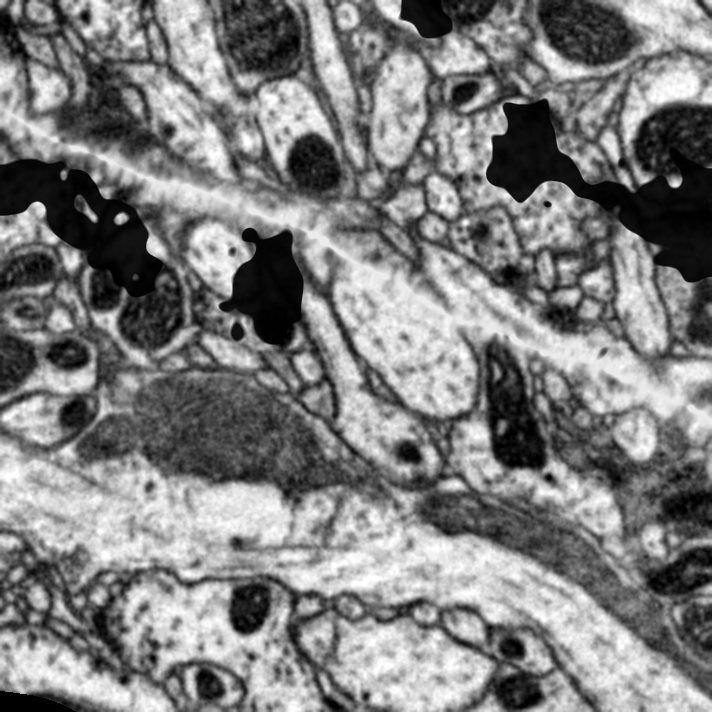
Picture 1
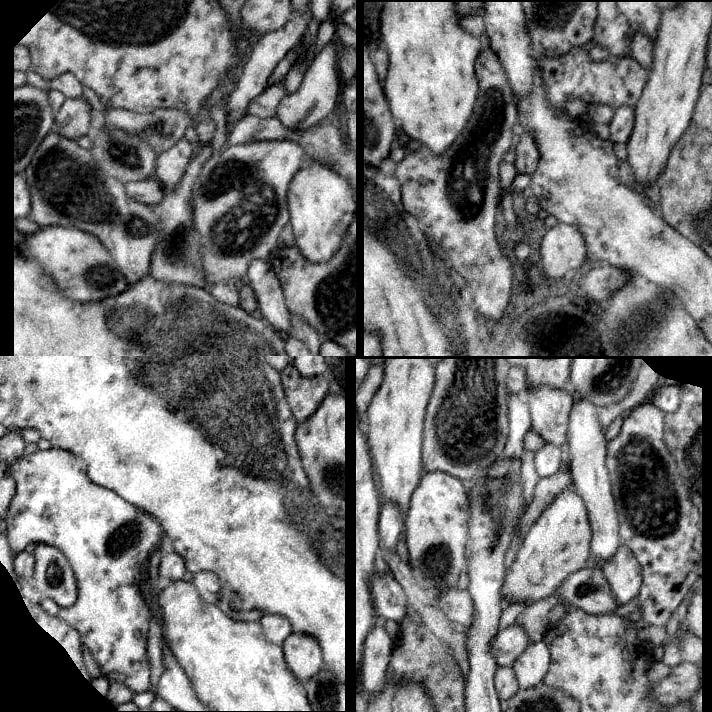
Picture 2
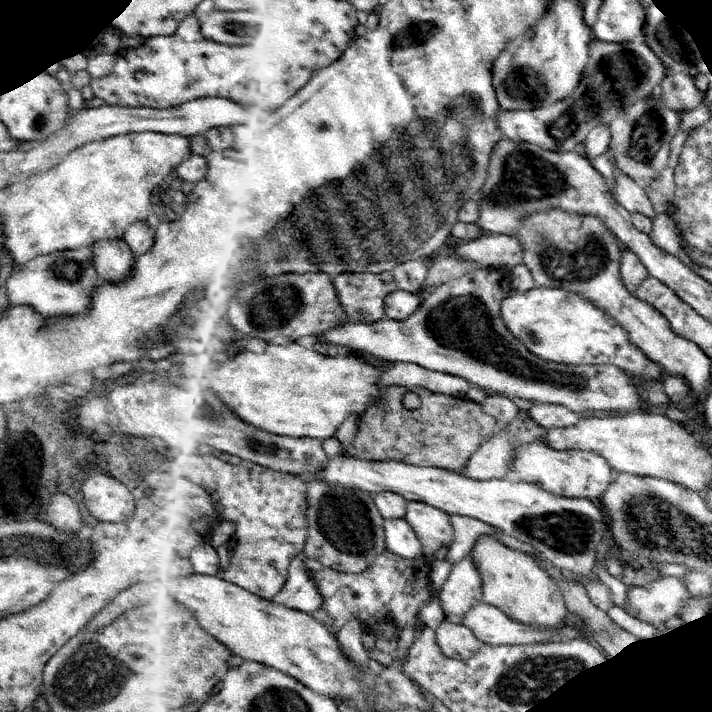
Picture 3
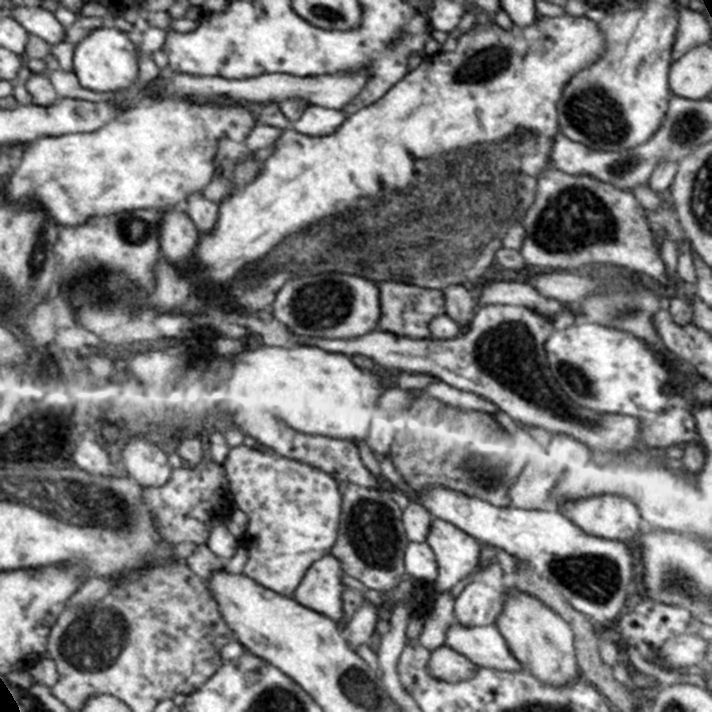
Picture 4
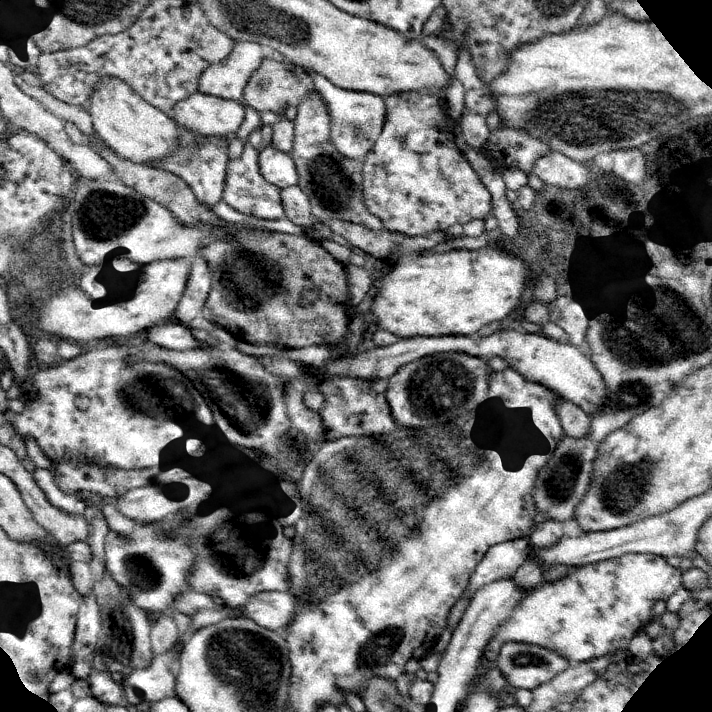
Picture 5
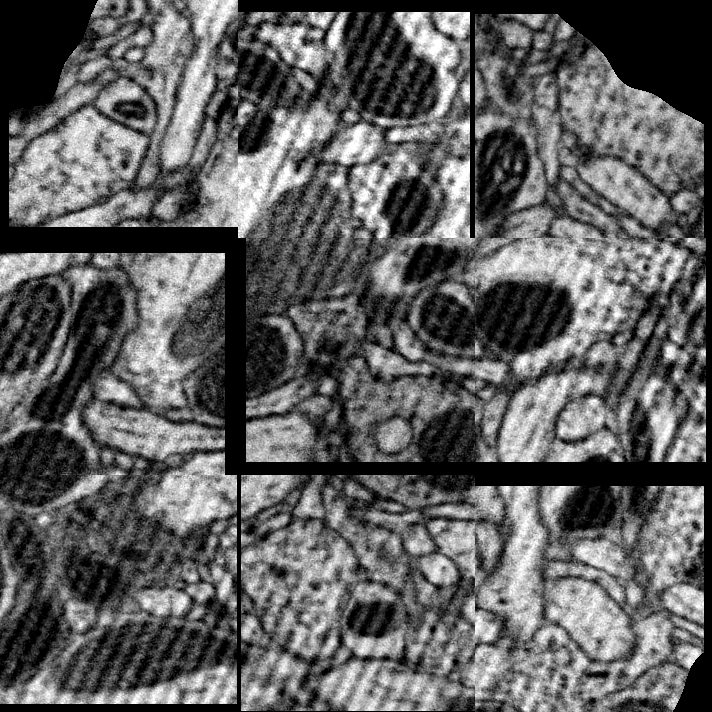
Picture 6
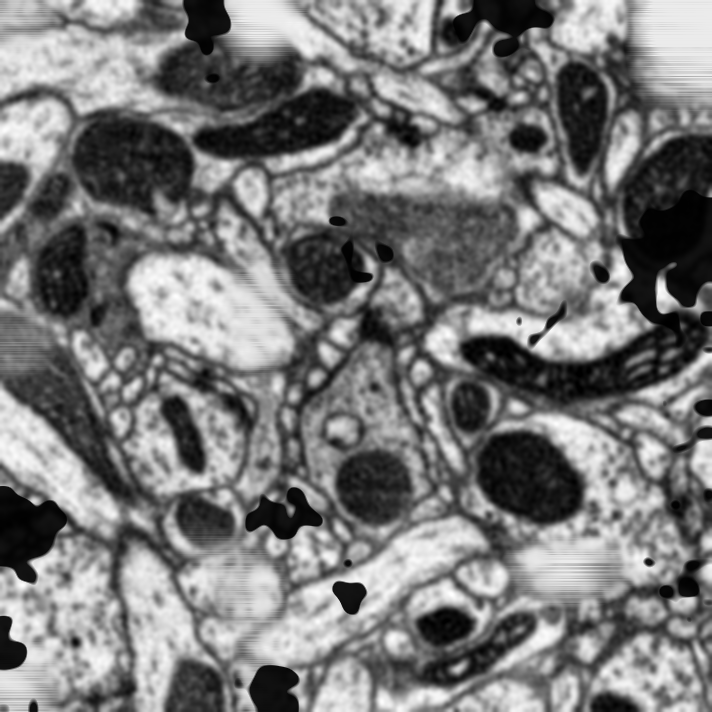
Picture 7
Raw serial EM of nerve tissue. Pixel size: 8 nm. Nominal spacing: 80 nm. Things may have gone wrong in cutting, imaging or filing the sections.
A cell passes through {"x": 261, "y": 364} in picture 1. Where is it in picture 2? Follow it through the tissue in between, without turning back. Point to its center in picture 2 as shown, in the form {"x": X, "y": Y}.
{"x": 267, "y": 287}

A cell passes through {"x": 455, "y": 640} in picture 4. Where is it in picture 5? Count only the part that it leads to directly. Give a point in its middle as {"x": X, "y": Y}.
{"x": 198, "y": 114}

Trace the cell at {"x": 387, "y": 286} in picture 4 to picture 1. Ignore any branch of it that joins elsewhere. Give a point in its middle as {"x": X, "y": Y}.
{"x": 319, "y": 399}

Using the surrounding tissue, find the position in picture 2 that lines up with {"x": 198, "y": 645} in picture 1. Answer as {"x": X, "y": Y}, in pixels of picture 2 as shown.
{"x": 66, "y": 535}

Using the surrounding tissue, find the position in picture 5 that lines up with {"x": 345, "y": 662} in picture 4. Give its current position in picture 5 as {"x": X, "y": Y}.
{"x": 314, "y": 53}

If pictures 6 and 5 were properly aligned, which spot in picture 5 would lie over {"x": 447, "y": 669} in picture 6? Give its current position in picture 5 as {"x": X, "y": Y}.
{"x": 284, "y": 67}

